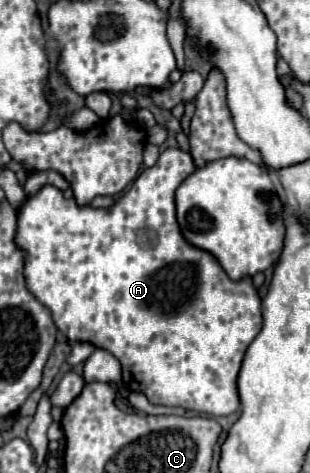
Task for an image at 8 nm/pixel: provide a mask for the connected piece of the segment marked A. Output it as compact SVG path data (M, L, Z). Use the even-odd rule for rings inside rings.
M166 149L160 159L156 161L154 167L144 169L138 179L132 183L130 191L126 191L120 201L116 201L110 209L92 209L90 205L86 207L78 207L74 203L74 199L64 199L62 191L46 185L38 195L34 195L32 199L28 197L26 203L20 207L18 211L18 233L16 233L16 243L18 247L22 247L26 251L26 267L24 267L24 275L26 275L26 283L28 289L36 295L36 299L40 303L44 303L54 317L56 327L68 337L68 341L90 341L92 345L110 351L122 365L122 381L130 391L140 391L148 397L150 403L154 405L168 405L168 407L184 407L190 411L198 411L198 413L206 413L212 417L220 417L220 415L232 415L234 411L238 411L240 407L240 397L238 397L238 373L242 367L242 359L244 353L248 349L248 345L254 341L254 337L260 333L262 327L262 299L256 291L256 287L252 285L252 277L242 277L240 281L232 281L222 265L216 261L214 255L210 255L208 251L202 251L190 243L186 243L178 221L176 221L176 205L174 205L174 193L178 189L178 185L196 171L194 159L190 153L182 151L182 149Z

